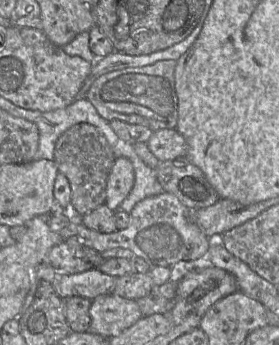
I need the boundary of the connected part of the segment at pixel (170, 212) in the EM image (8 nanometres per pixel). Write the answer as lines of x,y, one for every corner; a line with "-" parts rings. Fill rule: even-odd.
163,192
160,195
151,196
138,202
131,211
131,222
124,229
117,229
111,233
101,233
86,227
82,222
82,216
74,214
71,209
58,206
57,202
50,214
49,226
52,231
57,232
62,240
77,238
84,245
102,253
115,248
130,249
137,257
146,260
151,266
173,267
179,261
206,261
206,252
214,241
193,222
189,220
190,210
185,207
173,194

